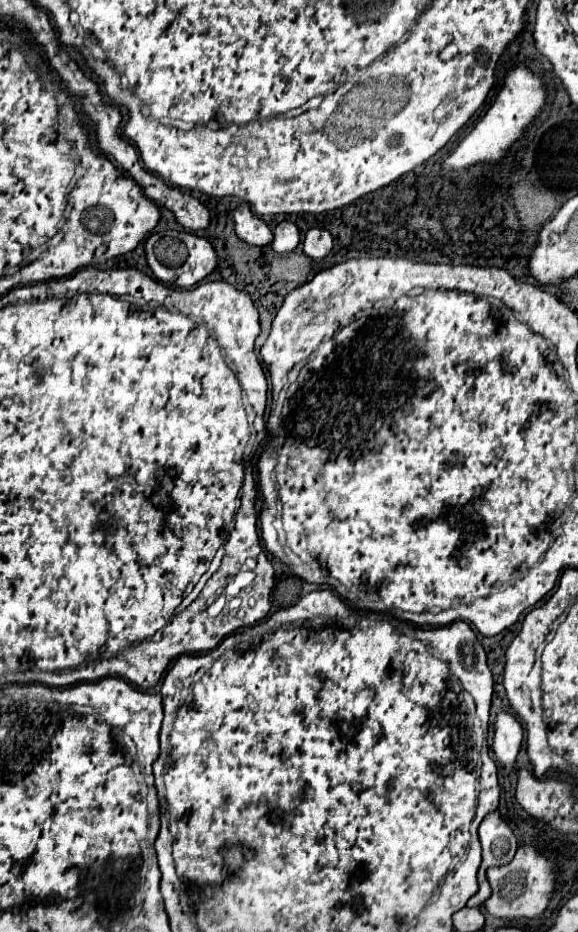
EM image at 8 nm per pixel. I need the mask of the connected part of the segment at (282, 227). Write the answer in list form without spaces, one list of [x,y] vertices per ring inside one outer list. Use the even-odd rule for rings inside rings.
[[[283,220],[275,230],[275,240],[271,244],[271,248],[279,254],[285,254],[285,252],[291,252],[295,250],[295,246],[299,244],[299,230],[293,222],[289,220]]]

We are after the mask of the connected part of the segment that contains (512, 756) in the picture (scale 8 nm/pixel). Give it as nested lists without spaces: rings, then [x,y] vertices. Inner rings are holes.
[[[499,710],[493,724],[493,752],[503,766],[515,766],[523,740],[523,728],[517,718]]]

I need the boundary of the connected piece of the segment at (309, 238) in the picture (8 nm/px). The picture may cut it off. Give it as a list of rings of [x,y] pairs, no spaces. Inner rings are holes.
[[[311,228],[305,236],[305,242],[303,242],[303,252],[313,258],[313,260],[319,260],[319,258],[325,258],[331,248],[333,248],[333,236],[323,230],[323,228]]]

